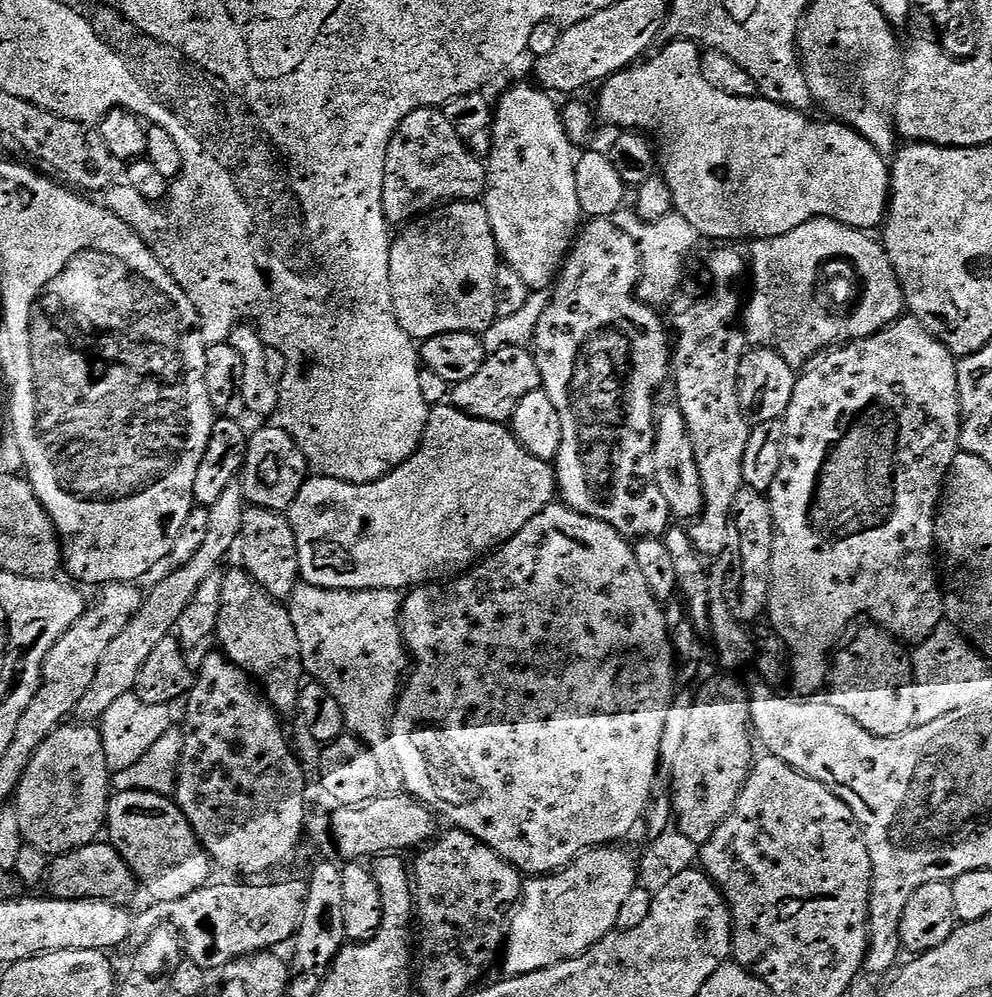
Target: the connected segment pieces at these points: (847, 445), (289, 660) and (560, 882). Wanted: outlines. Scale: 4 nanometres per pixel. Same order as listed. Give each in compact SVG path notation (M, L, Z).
M907 319L900 320L897 324L889 323L865 340L853 340L843 346L833 347L827 354L821 355L797 379L794 398L788 407L786 421L794 439L790 444L790 463L775 489L776 497L772 496L770 500L772 514L776 517L777 538L772 562L772 591L766 605L766 616L767 619L772 619L771 631L779 637L783 647L790 653L790 680L796 683L795 691L800 694L819 693L816 691L827 682L828 651L835 646L836 639L847 630L851 620L856 620L859 616L869 616L870 619L877 620L882 627L889 628L894 635L901 636L904 640L916 640L915 642L927 640L943 625L940 623L945 623L946 620L945 589L942 587L942 576L938 571L936 514L948 471L952 469L956 453L961 451L960 379L956 373L958 360L919 320Z
M243 570L232 572L224 580L224 589L219 589L221 616L218 618L215 639L220 639L223 655L248 673L262 689L273 708L280 704L280 680L306 680L306 657L300 651L300 642L291 611L281 601L273 600L263 592L256 581Z
M624 846L590 848L560 871L527 881L522 892L522 903L511 917L506 943L502 949L502 964L504 960L508 976L525 976L546 970L564 960L573 960L574 957L589 952L602 938L617 931L622 910L630 894L638 887L636 860L626 849L620 847Z

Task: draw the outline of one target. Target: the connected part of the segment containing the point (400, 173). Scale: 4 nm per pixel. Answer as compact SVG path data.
M419 108L406 118L388 151L384 210L393 221L411 221L457 200L480 200L488 187L485 161L458 138L443 110Z

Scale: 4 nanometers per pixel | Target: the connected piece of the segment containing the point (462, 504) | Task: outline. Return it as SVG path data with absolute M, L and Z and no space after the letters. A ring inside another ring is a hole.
M451 406L437 407L434 412L434 427L431 429L427 443L412 459L407 460L405 464L400 465L381 480L375 480L369 484L351 484L345 480L335 480L319 474L305 479L290 509L292 527L295 528L296 537L300 543L300 574L303 583L313 584L316 588L337 588L343 592L361 592L362 590L400 592L447 581L449 578L461 575L465 570L495 552L507 540L514 538L518 530L526 526L526 522L530 522L541 510L553 503L557 492L558 485L553 465L549 461L531 456L504 424L495 424L489 420L475 420L474 417L467 416L460 409Z

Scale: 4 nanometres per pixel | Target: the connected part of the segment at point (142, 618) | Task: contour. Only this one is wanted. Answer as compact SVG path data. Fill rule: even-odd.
M233 482L228 485L228 489L222 494L222 498L214 505L208 508L208 521L206 522L206 539L202 542L202 546L198 549L198 554L194 554L194 558L190 558L190 562L173 567L169 576L164 576L152 589L147 589L144 604L136 613L134 618L122 630L122 634L118 634L118 638L114 638L114 642L110 642L110 646L106 650L106 654L101 658L98 670L94 674L94 682L90 682L90 690L86 690L86 694L76 703L75 715L84 722L96 722L110 710L110 706L117 702L118 698L131 693L138 682L138 674L142 674L142 668L146 666L146 660L154 654L154 649L158 647L162 641L168 636L173 635L174 629L177 627L179 619L182 618L183 612L198 593L200 588L212 575L216 572L216 567L224 560L224 555L232 548L232 543L237 543L238 537L241 535L244 527L244 514L246 511L245 496L243 487L239 483Z

